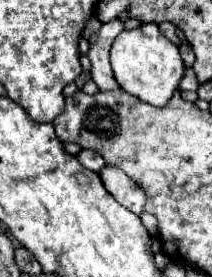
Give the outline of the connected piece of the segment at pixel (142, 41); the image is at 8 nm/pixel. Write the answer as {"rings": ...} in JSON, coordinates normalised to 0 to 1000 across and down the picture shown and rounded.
{"rings":[[[670,87],[642,108],[585,108],[528,159],[519,224],[566,318],[717,383],[783,375],[811,354],[821,325],[840,325],[849,289],[877,260],[840,166],[802,152],[736,87]]]}

